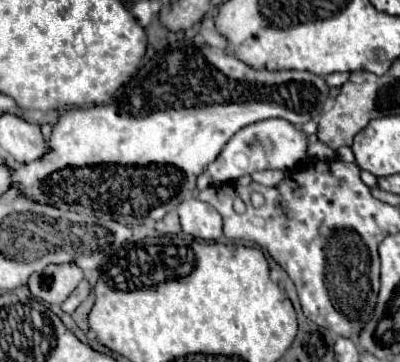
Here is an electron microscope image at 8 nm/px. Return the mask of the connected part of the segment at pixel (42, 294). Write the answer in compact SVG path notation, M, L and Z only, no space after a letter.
M58 264L46 268L42 274L32 274L28 288L32 296L48 304L62 304L76 290L82 278L84 272L76 264Z

